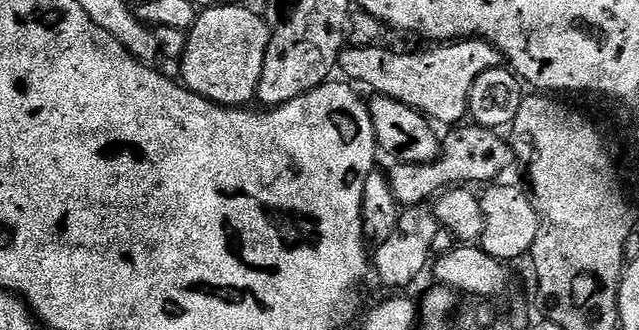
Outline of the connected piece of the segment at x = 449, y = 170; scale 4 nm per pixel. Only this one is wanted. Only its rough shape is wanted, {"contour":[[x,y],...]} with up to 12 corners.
{"contour":[[462,124],[430,162],[388,170],[399,207],[493,183],[512,166],[499,131]]}

